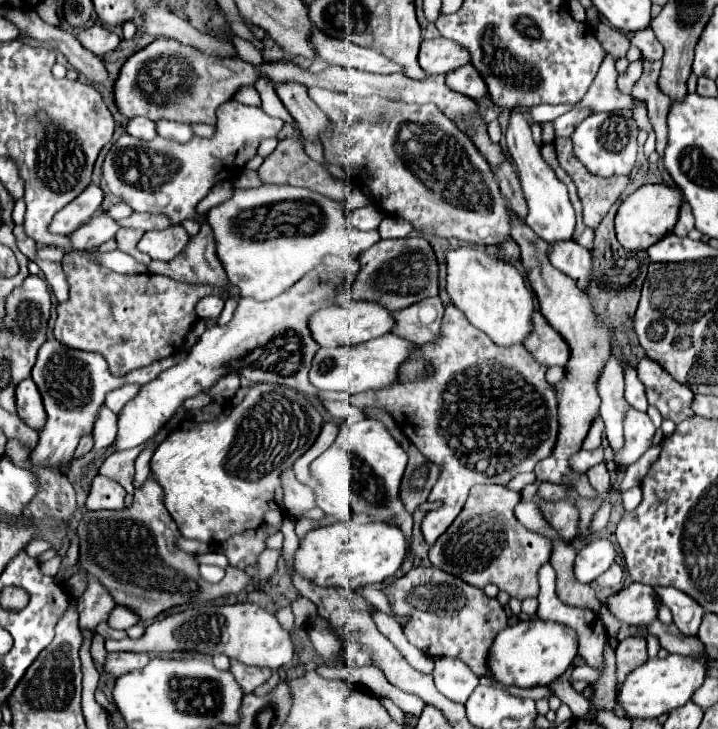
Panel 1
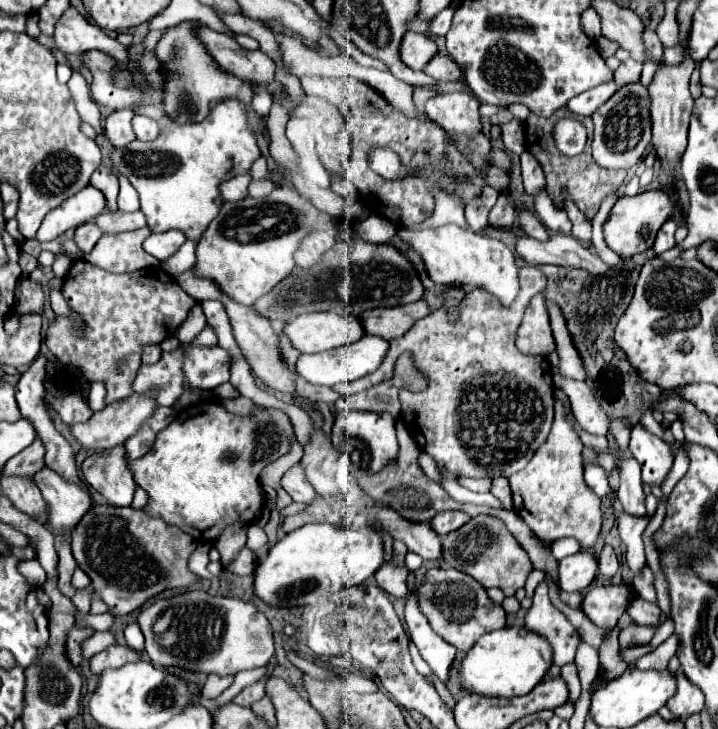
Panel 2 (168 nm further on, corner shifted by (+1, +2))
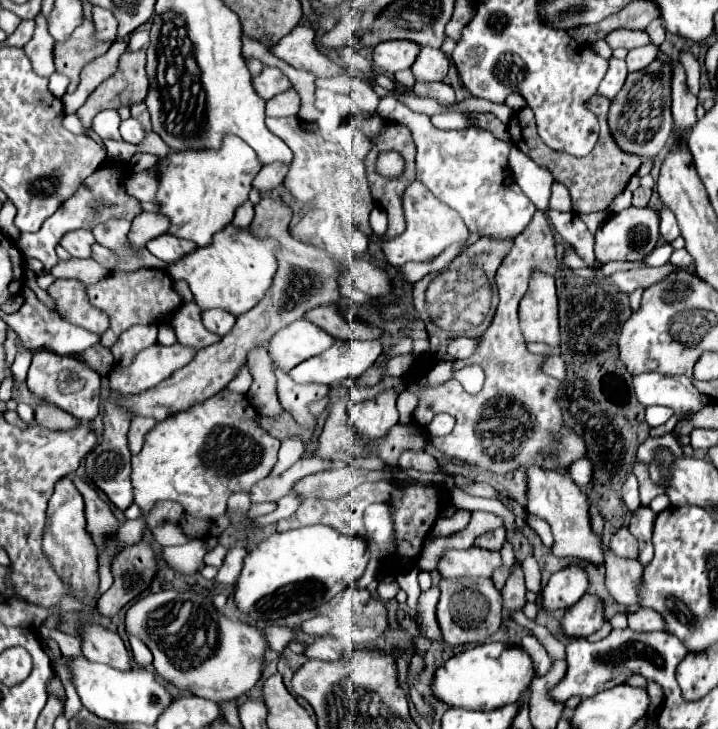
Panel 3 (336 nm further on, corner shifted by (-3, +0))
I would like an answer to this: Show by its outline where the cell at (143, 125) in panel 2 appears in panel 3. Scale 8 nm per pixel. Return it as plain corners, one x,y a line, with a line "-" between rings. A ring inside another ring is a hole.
133,118
123,120
119,132
121,132
121,138
123,138
125,142
129,142
129,144
141,144
143,138
145,138
141,124
139,124
137,120
133,120

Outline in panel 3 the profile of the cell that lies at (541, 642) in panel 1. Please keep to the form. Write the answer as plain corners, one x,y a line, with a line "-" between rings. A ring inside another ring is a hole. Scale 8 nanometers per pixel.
487,642
475,648
467,648
441,664
431,678
431,692
435,700
447,706
465,710
493,710
517,702
523,690
529,688
533,676
535,672
531,658
519,646

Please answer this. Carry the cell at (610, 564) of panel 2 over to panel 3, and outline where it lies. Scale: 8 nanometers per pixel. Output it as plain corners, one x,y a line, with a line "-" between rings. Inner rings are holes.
623,526
619,528
611,542
609,542
609,548
617,554
617,556
623,556
623,558
637,558
637,538
633,538
633,534
629,532
629,526

